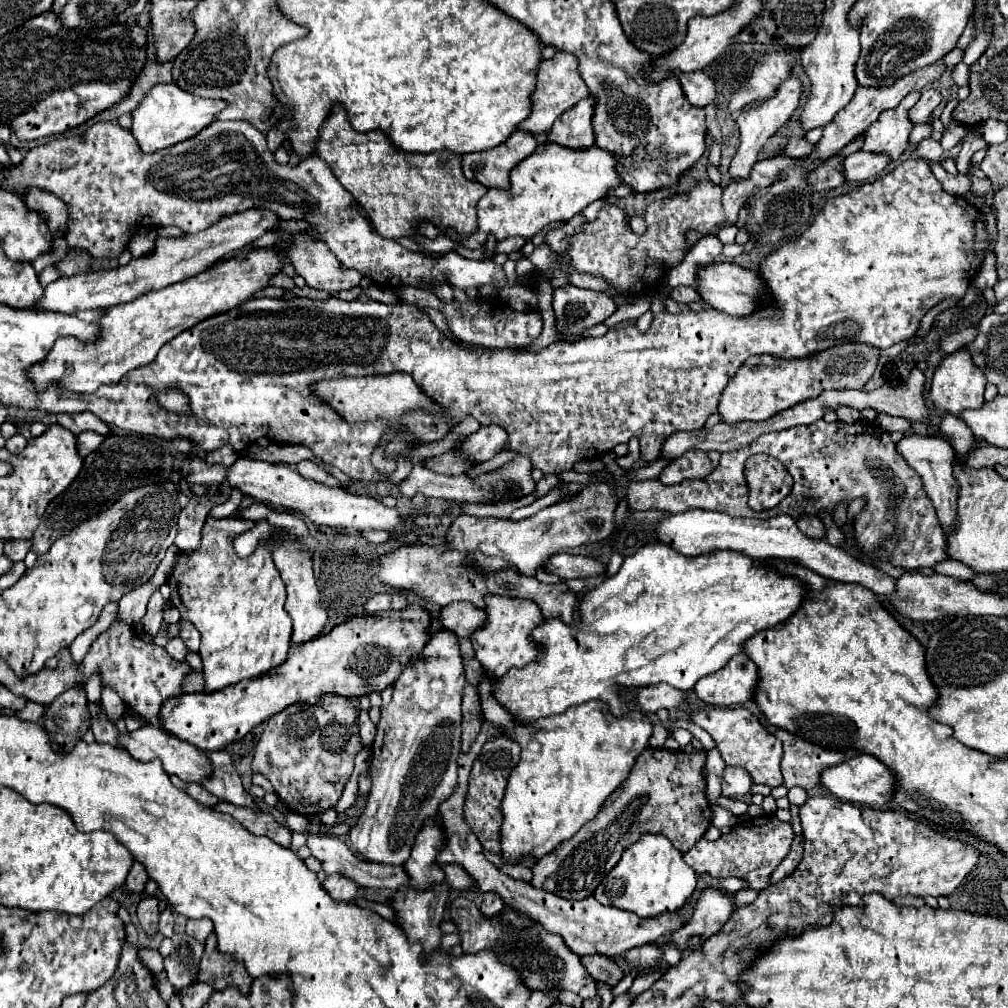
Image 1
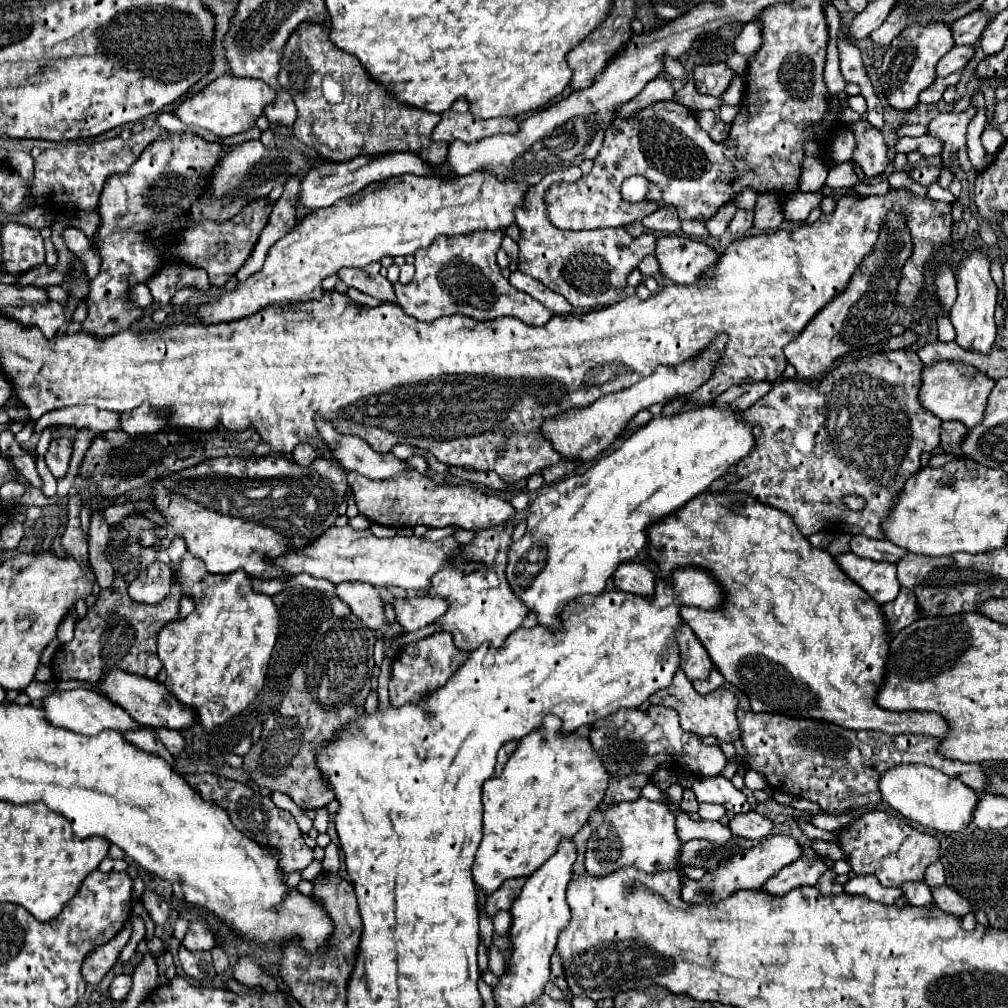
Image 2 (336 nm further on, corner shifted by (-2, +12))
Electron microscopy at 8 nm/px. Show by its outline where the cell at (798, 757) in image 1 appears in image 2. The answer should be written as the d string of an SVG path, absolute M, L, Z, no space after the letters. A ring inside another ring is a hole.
M738 711L736 717L748 755L748 767L758 771L774 791L816 801L830 815L842 815L850 809L868 809L882 803L878 779L896 765L928 765L948 777L960 779L978 795L986 789L986 785L982 785L982 769L978 763L960 763L940 757L936 753L938 741L928 735L850 731L828 721L788 717L782 713Z

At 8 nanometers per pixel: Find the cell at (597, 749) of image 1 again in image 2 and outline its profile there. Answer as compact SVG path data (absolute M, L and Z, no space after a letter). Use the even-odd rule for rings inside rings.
M544 717L542 729L538 729L538 733L530 733L526 741L518 743L518 749L504 765L500 777L488 779L482 787L484 837L480 841L472 873L474 885L484 891L486 897L498 891L504 881L530 877L536 869L540 869L556 853L556 845L562 837L578 833L578 829L588 821L588 813L598 807L608 789L610 775L606 775L602 763L594 757L588 739L578 735L558 737L560 725L558 717Z

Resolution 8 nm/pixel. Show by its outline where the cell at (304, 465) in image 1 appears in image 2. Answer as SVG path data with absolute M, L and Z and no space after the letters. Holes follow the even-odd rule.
M300 443L300 445L296 445L296 447L294 447L292 457L294 457L294 461L296 461L298 465L308 467L308 465L316 459L316 451L314 451L314 447L312 447L312 445L308 445L308 443Z

